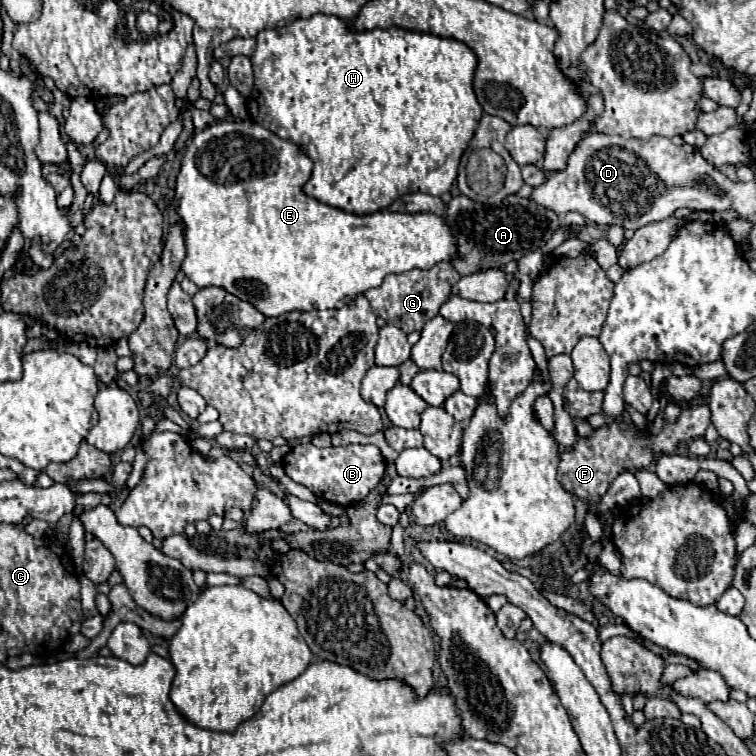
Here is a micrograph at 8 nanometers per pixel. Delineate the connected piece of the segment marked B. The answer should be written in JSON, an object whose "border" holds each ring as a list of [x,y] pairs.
{"border":[[[306,442],[294,446],[292,452],[284,456],[284,472],[296,484],[302,484],[308,490],[312,490],[320,500],[338,506],[354,506],[380,484],[386,472],[386,462],[380,450],[372,444],[316,448],[312,442]]]}

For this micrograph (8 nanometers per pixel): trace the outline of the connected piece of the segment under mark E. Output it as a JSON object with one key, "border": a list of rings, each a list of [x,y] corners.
{"border":[[[218,120],[216,124],[204,128],[202,132],[196,132],[186,146],[184,158],[182,158],[182,166],[180,166],[180,174],[176,178],[176,210],[178,216],[184,224],[186,230],[186,258],[182,264],[184,274],[198,286],[198,288],[206,288],[206,286],[220,286],[226,292],[234,294],[240,300],[250,302],[256,310],[260,310],[264,316],[280,316],[292,310],[326,310],[326,308],[342,308],[344,304],[348,304],[350,300],[354,300],[356,296],[364,294],[370,288],[378,288],[382,284],[382,280],[388,274],[402,274],[408,270],[430,270],[434,264],[438,262],[452,262],[454,258],[458,258],[458,248],[456,248],[456,236],[452,234],[452,228],[446,224],[444,216],[434,216],[430,212],[426,214],[402,214],[402,212],[388,212],[388,210],[380,210],[374,214],[352,214],[352,212],[344,212],[340,208],[322,204],[314,198],[310,198],[308,194],[304,194],[302,186],[308,182],[312,174],[312,160],[302,152],[302,148],[290,140],[282,140],[280,136],[276,136],[274,132],[270,132],[268,128],[260,126],[254,120],[244,120],[244,122],[236,122],[236,120]]]}

